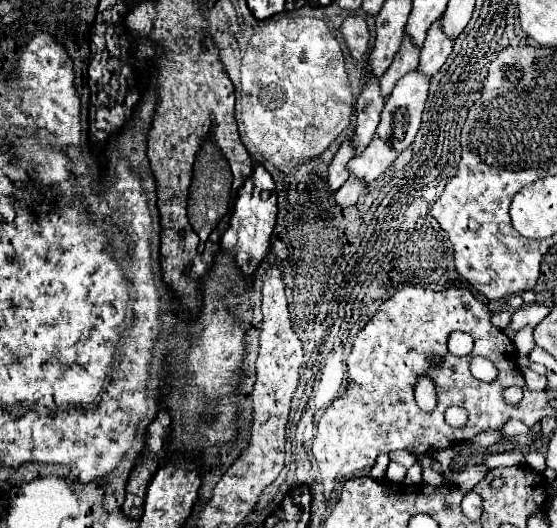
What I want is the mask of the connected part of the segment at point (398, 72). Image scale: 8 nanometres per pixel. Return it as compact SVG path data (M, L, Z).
M404 35L404 41L400 45L400 51L396 53L392 65L386 69L386 73L380 77L380 91L382 95L390 95L394 89L394 83L398 81L398 77L406 75L408 71L418 67L418 57L420 57L420 47L414 45L414 41Z

